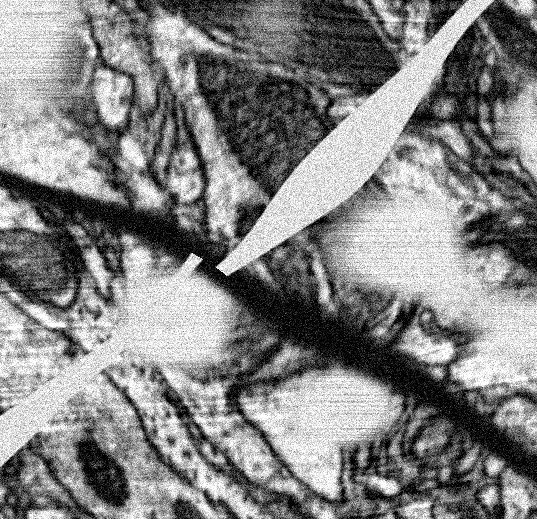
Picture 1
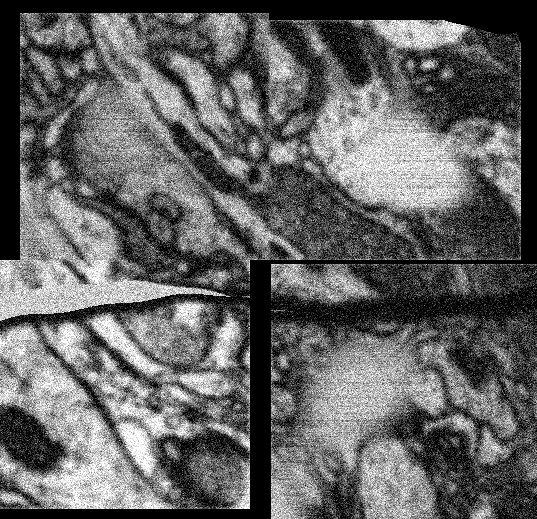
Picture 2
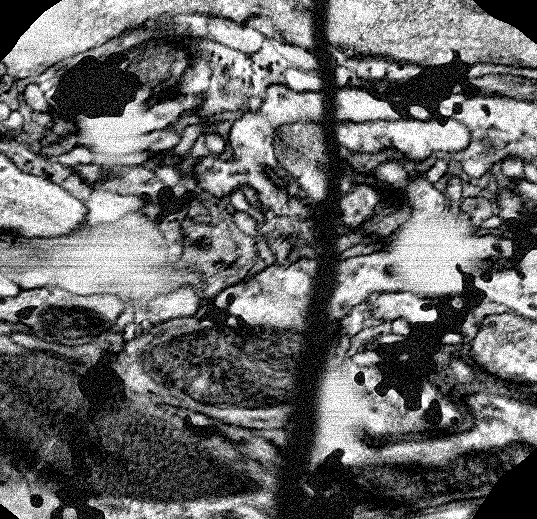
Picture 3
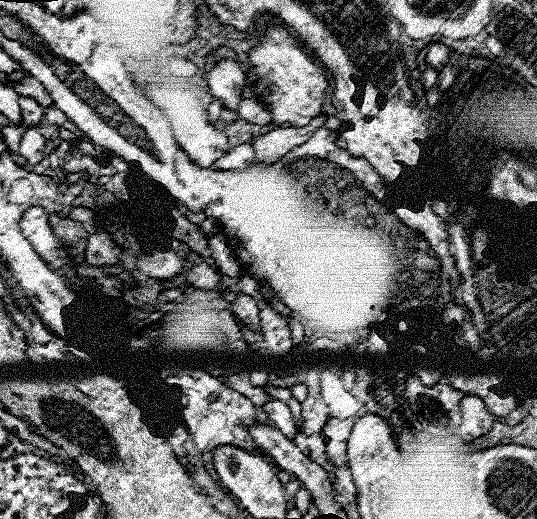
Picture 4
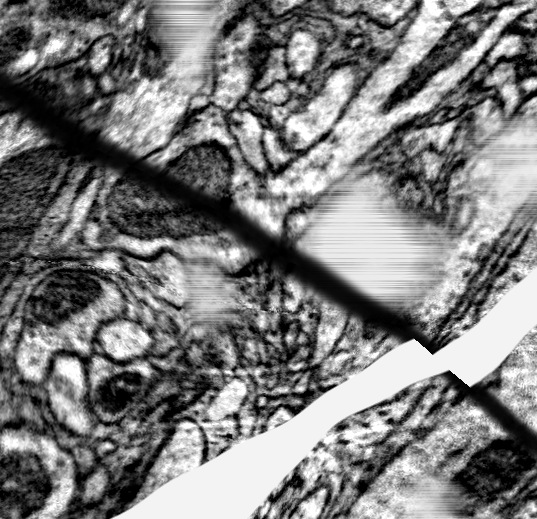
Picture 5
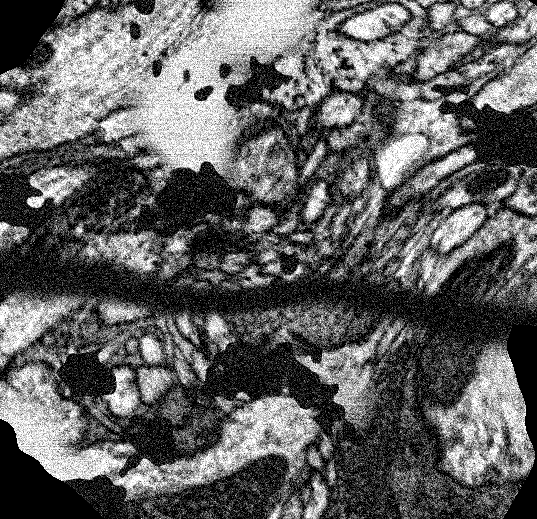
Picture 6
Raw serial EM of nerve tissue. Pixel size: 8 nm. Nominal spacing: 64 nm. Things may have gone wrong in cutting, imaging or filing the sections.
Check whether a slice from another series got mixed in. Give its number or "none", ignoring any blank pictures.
none

